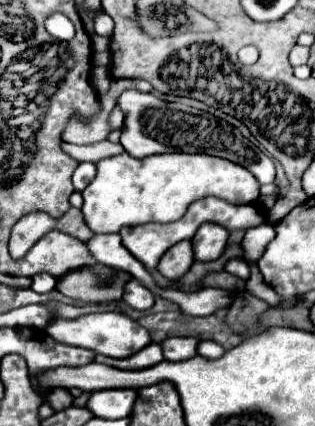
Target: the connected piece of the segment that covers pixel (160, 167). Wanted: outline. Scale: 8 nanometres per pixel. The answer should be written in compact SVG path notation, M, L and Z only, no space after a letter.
M122 152L98 162L98 174L82 192L84 218L96 234L118 232L122 226L146 222L176 222L186 208L206 196L224 198L230 204L254 204L258 182L242 166L204 154L154 154L142 160Z

